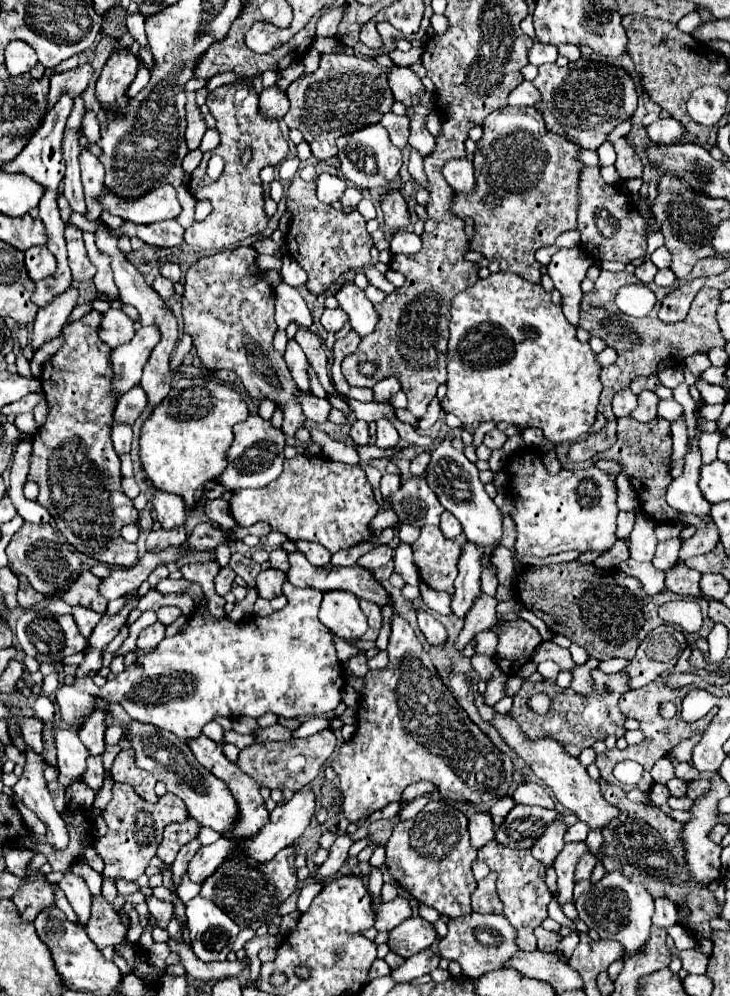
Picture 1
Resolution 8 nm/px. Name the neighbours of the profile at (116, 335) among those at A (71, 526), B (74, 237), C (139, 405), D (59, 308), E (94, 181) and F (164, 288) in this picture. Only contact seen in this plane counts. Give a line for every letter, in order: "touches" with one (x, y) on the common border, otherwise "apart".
A: touches (100, 338)
B: apart
C: apart
D: apart
E: apart
F: apart

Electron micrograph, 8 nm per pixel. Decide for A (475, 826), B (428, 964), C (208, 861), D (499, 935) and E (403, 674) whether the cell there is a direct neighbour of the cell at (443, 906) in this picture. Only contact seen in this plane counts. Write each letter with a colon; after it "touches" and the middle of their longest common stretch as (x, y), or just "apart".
A: touches (469, 837)
B: apart
C: apart
D: touches (461, 915)
E: touches (447, 803)

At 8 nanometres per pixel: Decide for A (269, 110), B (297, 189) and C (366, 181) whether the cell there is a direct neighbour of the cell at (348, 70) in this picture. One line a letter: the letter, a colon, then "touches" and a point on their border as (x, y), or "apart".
A: touches (288, 104)
B: apart
C: touches (352, 132)

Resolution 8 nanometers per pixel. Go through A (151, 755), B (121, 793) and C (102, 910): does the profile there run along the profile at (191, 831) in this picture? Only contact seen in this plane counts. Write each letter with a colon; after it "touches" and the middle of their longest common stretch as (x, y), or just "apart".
A: touches (195, 820)
B: touches (163, 831)
C: apart

